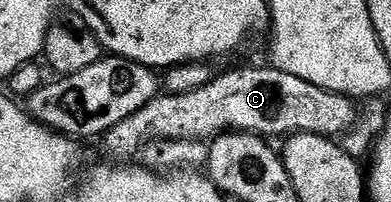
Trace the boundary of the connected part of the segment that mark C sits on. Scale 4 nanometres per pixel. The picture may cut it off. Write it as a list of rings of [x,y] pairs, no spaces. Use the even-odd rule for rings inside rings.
[[[273,68],[230,70],[219,78],[218,75],[211,77],[208,84],[187,94],[166,92],[153,98],[140,112],[116,124],[116,128],[105,135],[104,142],[107,152],[114,157],[111,159],[130,160],[151,140],[213,140],[227,132],[259,136],[319,134],[337,139],[353,128],[358,116],[355,99],[316,88],[316,84],[300,80],[300,76],[288,76],[288,72]]]

